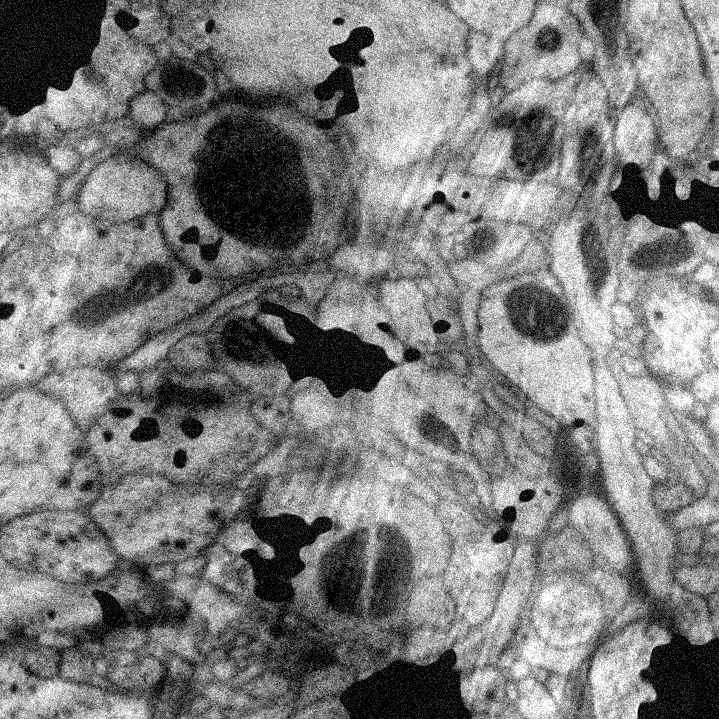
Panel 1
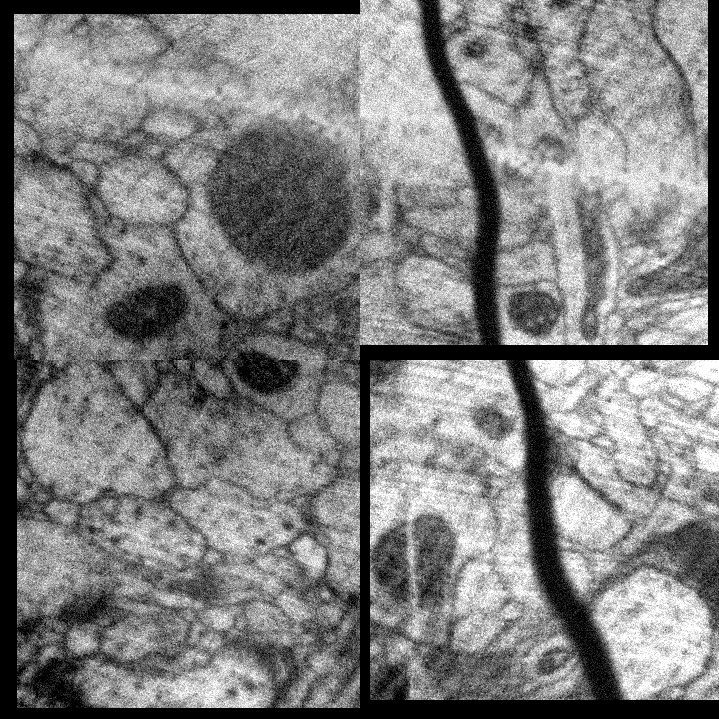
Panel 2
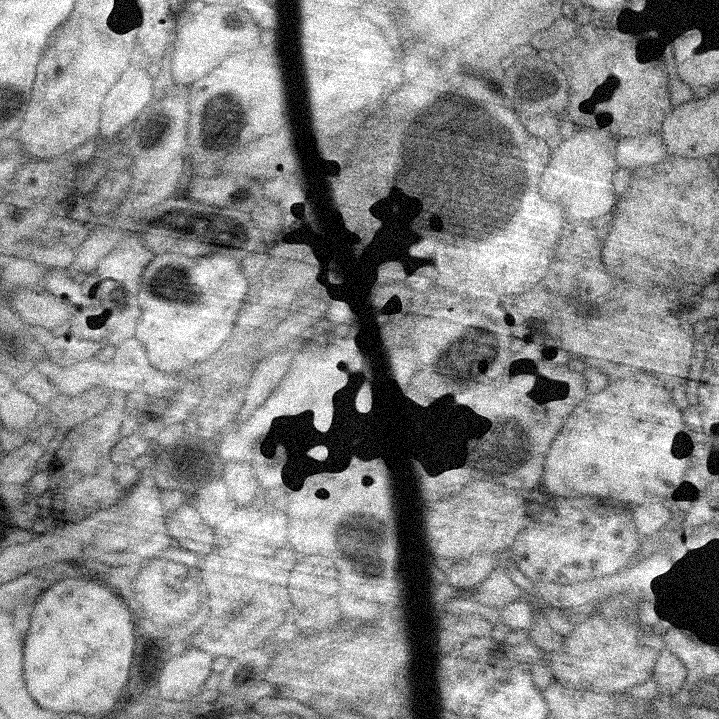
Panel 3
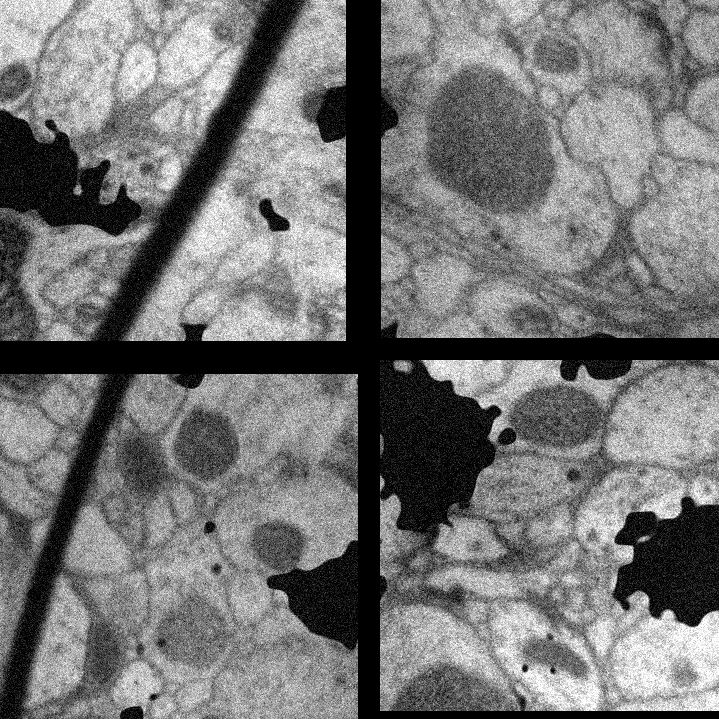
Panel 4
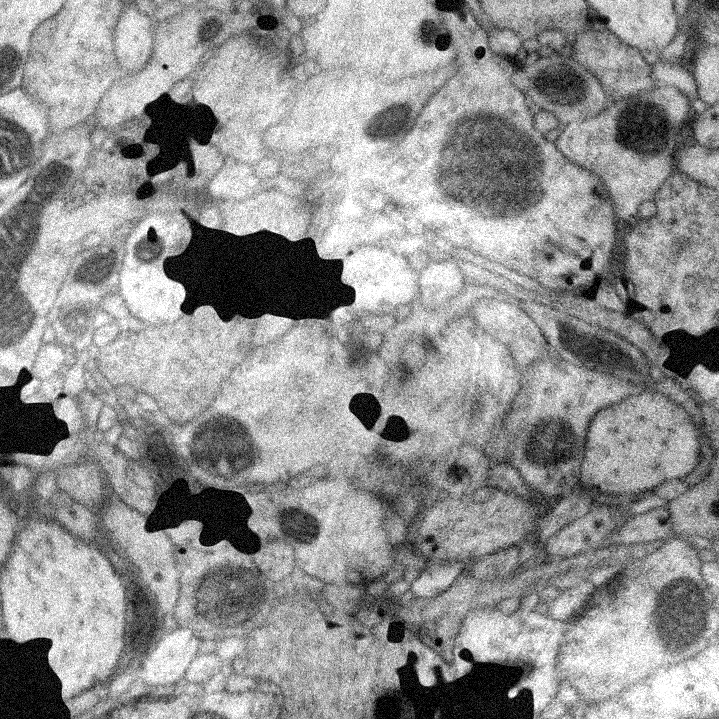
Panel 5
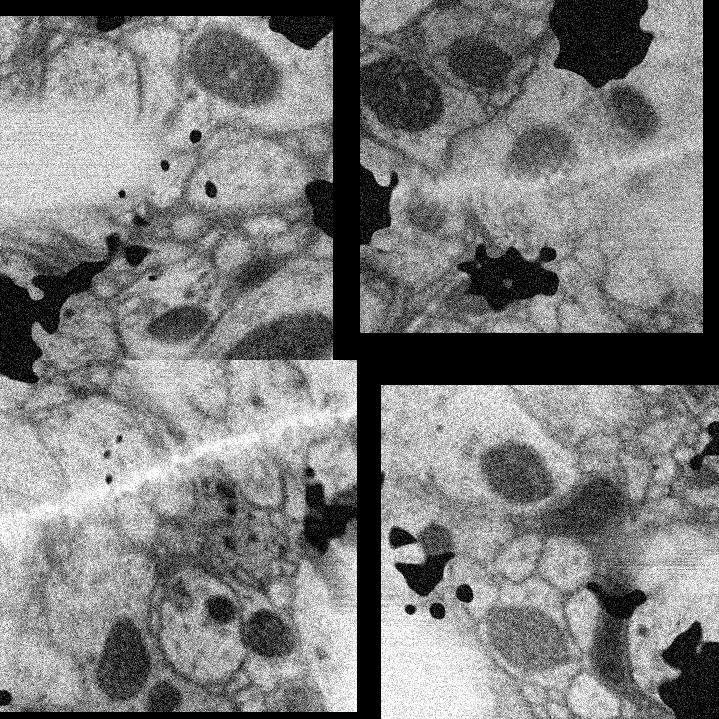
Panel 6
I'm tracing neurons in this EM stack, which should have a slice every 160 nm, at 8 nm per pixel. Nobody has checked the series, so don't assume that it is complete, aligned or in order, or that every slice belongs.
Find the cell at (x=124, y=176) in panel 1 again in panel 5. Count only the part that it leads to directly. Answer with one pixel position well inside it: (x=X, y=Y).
(x=630, y=150)

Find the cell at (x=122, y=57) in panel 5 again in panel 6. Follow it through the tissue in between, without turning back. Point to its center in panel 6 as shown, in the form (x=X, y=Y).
(x=204, y=377)

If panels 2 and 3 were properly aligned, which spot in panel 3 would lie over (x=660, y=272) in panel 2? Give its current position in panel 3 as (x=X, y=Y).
(x=52, y=239)

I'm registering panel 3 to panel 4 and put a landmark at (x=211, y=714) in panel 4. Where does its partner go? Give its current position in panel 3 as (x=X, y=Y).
(x=259, y=682)

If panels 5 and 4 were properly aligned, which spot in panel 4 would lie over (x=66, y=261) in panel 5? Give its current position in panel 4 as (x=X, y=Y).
(x=75, y=263)

